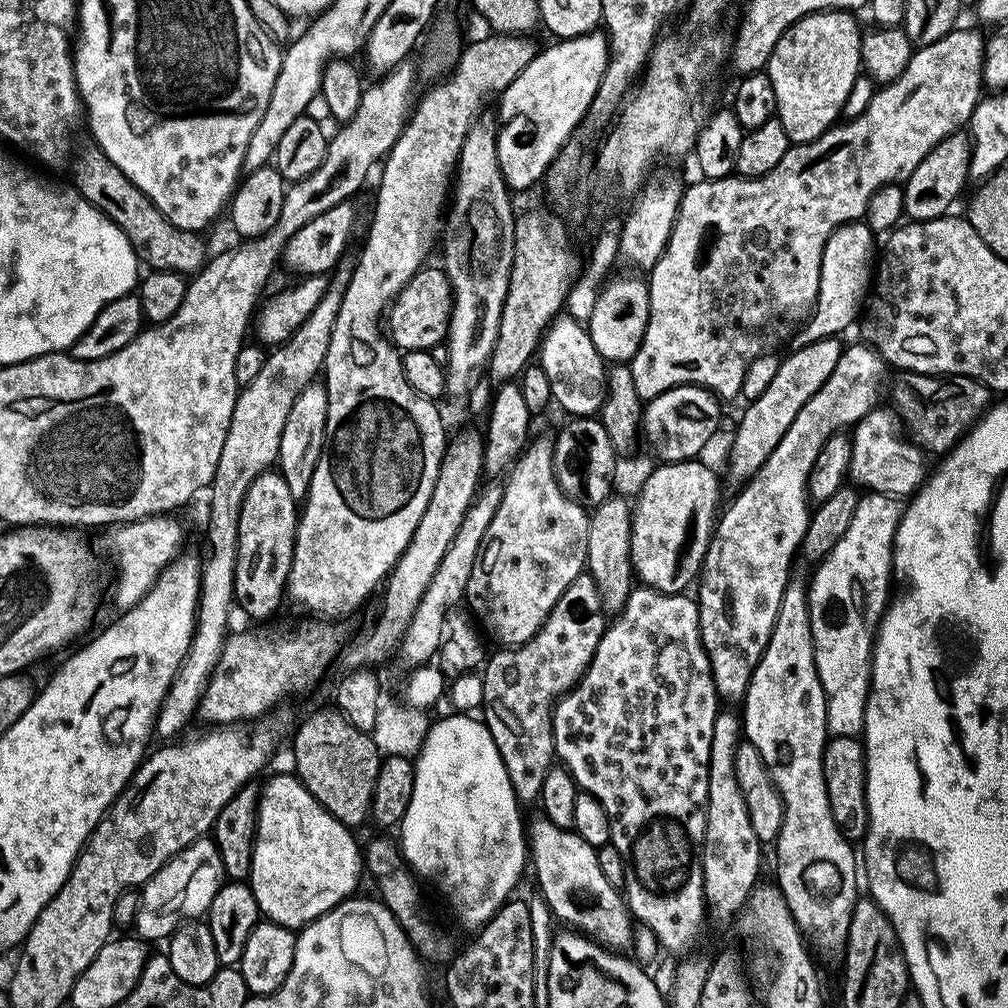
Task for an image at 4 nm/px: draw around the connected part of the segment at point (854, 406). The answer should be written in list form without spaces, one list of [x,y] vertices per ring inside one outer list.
[[[855,343],[849,348],[847,345],[841,351],[838,366],[834,366],[834,374],[830,374],[830,378],[826,378],[826,382],[818,390],[818,394],[814,394],[814,398],[810,398],[810,402],[806,402],[806,406],[798,410],[794,422],[790,422],[790,430],[786,430],[786,434],[782,434],[782,442],[774,446],[774,454],[766,458],[764,465],[741,487],[745,488],[733,498],[732,505],[728,509],[727,507],[723,509],[722,515],[716,521],[712,541],[706,550],[704,566],[698,577],[698,588],[700,584],[698,603],[700,637],[710,658],[716,687],[715,695],[721,701],[743,701],[752,670],[758,666],[766,650],[766,642],[774,630],[774,618],[778,618],[778,606],[782,602],[782,594],[793,571],[792,559],[798,556],[800,543],[803,542],[808,529],[810,515],[808,479],[814,466],[814,458],[818,458],[818,450],[822,450],[822,446],[834,432],[855,425],[857,420],[861,420],[866,413],[881,403],[880,387],[884,384],[884,371],[886,371],[884,359],[867,344]]]

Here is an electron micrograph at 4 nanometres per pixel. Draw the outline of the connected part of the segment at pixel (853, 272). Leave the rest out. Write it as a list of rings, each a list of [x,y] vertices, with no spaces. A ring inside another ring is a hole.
[[[865,221],[842,224],[827,239],[819,270],[819,294],[809,317],[811,320],[793,336],[791,351],[797,352],[811,342],[837,337],[841,335],[840,332],[855,325],[869,295],[874,276],[874,239],[873,230]]]

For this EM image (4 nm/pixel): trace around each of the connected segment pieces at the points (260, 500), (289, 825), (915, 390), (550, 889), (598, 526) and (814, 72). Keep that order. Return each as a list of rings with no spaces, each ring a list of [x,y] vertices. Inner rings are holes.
[[[269,470],[258,474],[258,478],[254,478],[254,482],[250,482],[250,490],[246,490],[246,498],[240,507],[240,517],[238,518],[238,546],[236,547],[236,569],[234,570],[234,590],[232,595],[235,603],[248,616],[253,616],[256,620],[264,620],[267,616],[272,616],[280,608],[280,603],[285,603],[286,593],[288,591],[288,575],[290,574],[290,566],[294,558],[294,542],[296,541],[296,522],[298,519],[298,502],[294,498],[294,494],[290,494],[290,486],[286,486],[286,478],[278,470]]]
[[[276,776],[259,789],[260,809],[256,815],[256,841],[252,846],[252,869],[248,875],[250,887],[257,899],[260,916],[278,926],[293,930],[305,928],[342,901],[349,899],[362,876],[362,848],[356,845],[353,829],[334,818],[306,790],[299,776]]]
[[[904,372],[892,384],[891,407],[913,444],[925,453],[947,454],[990,407],[990,389],[969,376],[921,376]]]
[[[540,814],[537,815],[536,821],[529,823],[526,828],[526,844],[530,849],[530,868],[536,871],[536,884],[540,887],[538,890],[539,895],[543,897],[545,903],[548,904],[549,910],[552,912],[553,917],[557,921],[560,920],[561,925],[567,926],[569,929],[575,930],[593,940],[598,944],[604,945],[609,950],[628,950],[633,947],[633,931],[634,931],[634,917],[628,910],[628,906],[625,897],[614,886],[610,886],[610,882],[606,882],[606,877],[602,875],[602,866],[598,866],[598,851],[590,846],[590,842],[586,842],[581,836],[579,836],[572,828],[563,828],[562,826],[554,826],[554,822],[550,822],[548,817]]]
[[[613,494],[601,504],[591,509],[588,517],[588,545],[586,546],[586,572],[596,580],[598,590],[601,592],[601,602],[605,613],[618,614],[623,610],[626,598],[632,593],[634,587],[634,573],[632,571],[632,555],[630,554],[630,538],[632,537],[632,510],[633,505],[628,504],[619,494]]]
[[[848,10],[811,12],[785,30],[770,54],[766,71],[774,82],[775,119],[786,126],[792,144],[817,140],[841,119],[846,98],[862,72],[862,27],[852,16]]]

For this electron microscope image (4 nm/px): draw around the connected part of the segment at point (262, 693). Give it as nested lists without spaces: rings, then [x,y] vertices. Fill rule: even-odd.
[[[308,618],[305,624],[298,625],[293,632],[288,632],[285,636],[259,636],[256,632],[229,635],[224,641],[222,654],[200,699],[199,719],[208,720],[204,722],[212,726],[255,722],[260,717],[269,715],[279,705],[276,703],[286,699],[291,692],[304,692],[307,688],[314,687],[323,678],[324,671],[331,666],[332,659],[335,656],[337,659],[342,652],[340,632],[332,624],[335,623],[324,618]]]

